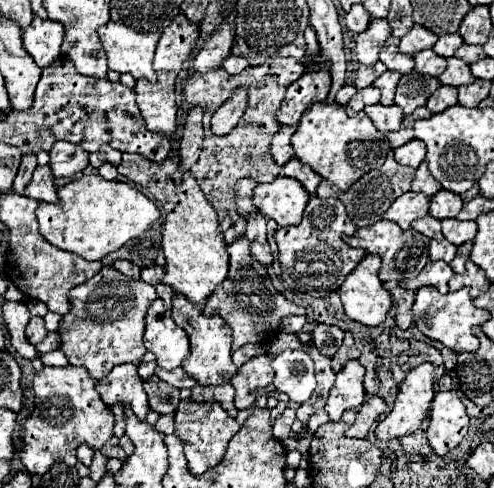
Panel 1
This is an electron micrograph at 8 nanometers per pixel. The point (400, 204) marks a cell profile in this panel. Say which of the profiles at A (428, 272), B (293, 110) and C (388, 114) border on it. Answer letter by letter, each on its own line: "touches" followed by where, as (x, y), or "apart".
A: apart
B: apart
C: apart

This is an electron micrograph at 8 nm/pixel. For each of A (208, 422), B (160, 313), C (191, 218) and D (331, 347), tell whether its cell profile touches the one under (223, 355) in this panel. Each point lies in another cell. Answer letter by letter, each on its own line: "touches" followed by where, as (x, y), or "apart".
A: apart
B: touches (186, 333)
C: touches (189, 299)
D: apart

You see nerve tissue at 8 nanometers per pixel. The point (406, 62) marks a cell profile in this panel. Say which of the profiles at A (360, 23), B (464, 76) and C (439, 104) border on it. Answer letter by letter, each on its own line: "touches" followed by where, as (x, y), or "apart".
A: apart
B: apart
C: apart

